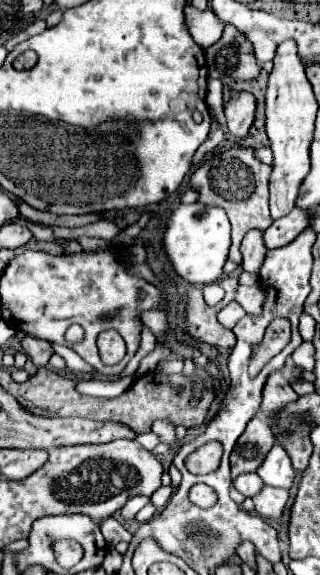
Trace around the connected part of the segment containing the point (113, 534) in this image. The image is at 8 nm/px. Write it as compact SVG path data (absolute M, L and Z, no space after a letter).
M106 519L106 523L102 523L100 529L102 529L102 535L104 535L104 539L110 547L114 547L120 541L130 541L132 539L132 533L128 533L116 519Z

